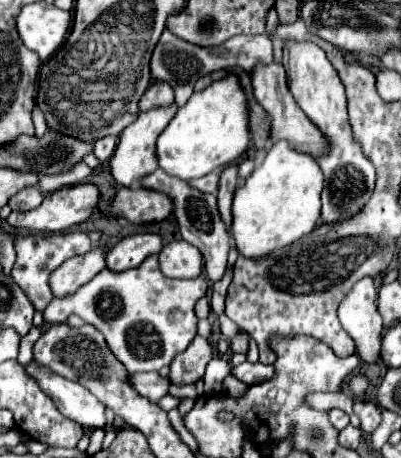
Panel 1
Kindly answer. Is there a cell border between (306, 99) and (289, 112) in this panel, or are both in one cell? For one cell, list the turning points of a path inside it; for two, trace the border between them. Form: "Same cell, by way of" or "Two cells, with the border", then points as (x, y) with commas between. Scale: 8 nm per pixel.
Two cells, with the border (285, 66), (289, 87), (297, 105), (305, 112), (309, 119), (313, 120), (313, 123), (317, 124), (322, 134), (325, 135)

